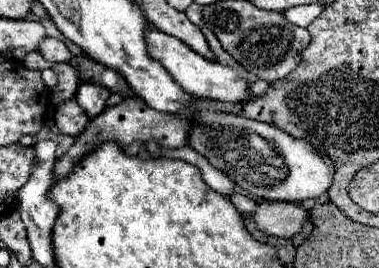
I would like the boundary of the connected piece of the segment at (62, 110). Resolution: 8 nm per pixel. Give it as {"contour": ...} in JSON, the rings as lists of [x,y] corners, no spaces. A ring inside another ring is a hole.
{"contour":[[[75,98],[65,100],[57,106],[55,110],[55,124],[63,134],[69,136],[79,136],[87,124],[89,124],[89,116],[85,114],[85,110],[75,102]]]}

